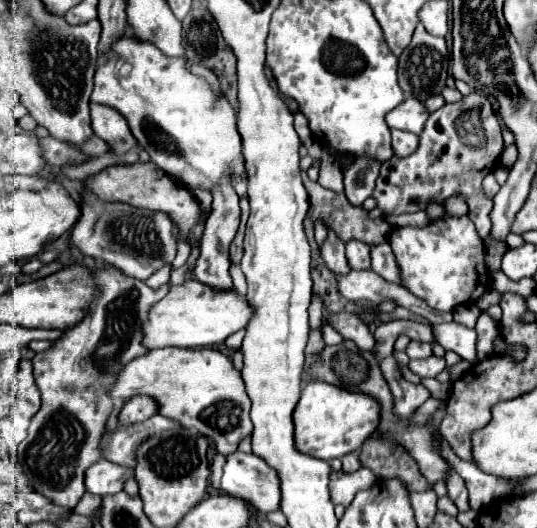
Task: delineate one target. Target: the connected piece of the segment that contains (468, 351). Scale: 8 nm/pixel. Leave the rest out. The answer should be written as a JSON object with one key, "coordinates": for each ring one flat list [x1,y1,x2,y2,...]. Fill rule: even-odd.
{"coordinates":[[458,322,438,324,434,326,436,342,442,344,446,350,456,352,468,362,476,362,476,330,470,330]]}

